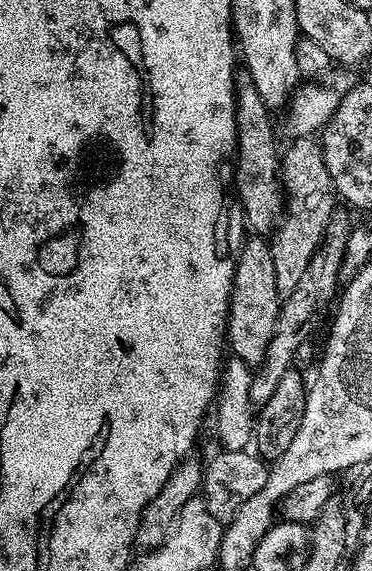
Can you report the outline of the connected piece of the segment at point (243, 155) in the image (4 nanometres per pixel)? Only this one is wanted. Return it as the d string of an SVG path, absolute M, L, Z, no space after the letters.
M243 74L238 77L236 86L235 86L235 127L237 129L237 164L239 160L239 169L235 172L235 184L233 180L233 188L236 188L239 191L239 200L243 203L243 208L247 211L247 220L251 223L251 232L258 234L264 238L270 237L272 233L274 233L281 217L285 212L285 193L283 191L283 182L280 179L281 176L281 148L278 148L275 145L275 130L271 126L271 120L267 117L267 113L269 113L269 107L266 102L261 98L261 94L257 94L257 86L254 82L252 82L250 76Z

